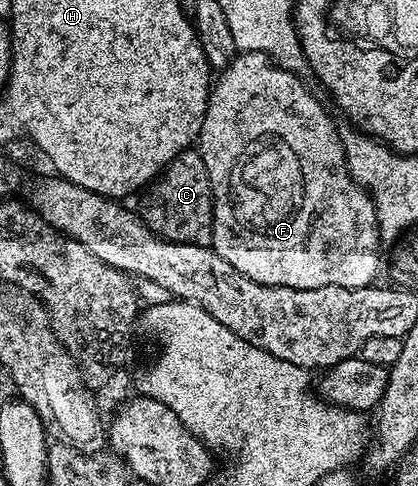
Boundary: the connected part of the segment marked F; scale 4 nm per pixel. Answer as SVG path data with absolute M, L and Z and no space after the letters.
M256 50L239 52L231 63L218 71L211 87L211 95L207 97L205 120L201 124L201 132L197 139L199 155L205 160L205 168L209 172L211 194L215 197L215 223L211 233L211 246L225 260L244 274L249 280L269 286L288 286L295 289L315 289L336 285L347 289L364 289L376 281L379 274L379 225L375 205L371 195L358 186L347 169L347 156L343 151L343 139L340 131L335 131L335 122L327 115L327 110L315 99L315 94L307 90L300 75L294 70L285 70L276 66L268 55Z

